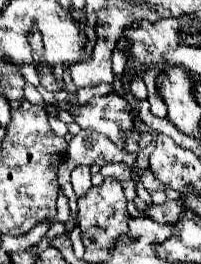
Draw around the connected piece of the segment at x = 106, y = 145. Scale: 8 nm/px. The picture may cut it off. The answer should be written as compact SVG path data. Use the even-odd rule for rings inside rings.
M81 130L71 140L69 152L67 152L65 160L61 162L57 173L59 186L69 199L70 217L65 224L67 232L71 232L76 227L75 219L78 213L78 198L70 181L71 172L75 166L93 164L103 166L106 163L123 162L133 170L136 159L137 153L119 149L106 136L93 130Z

